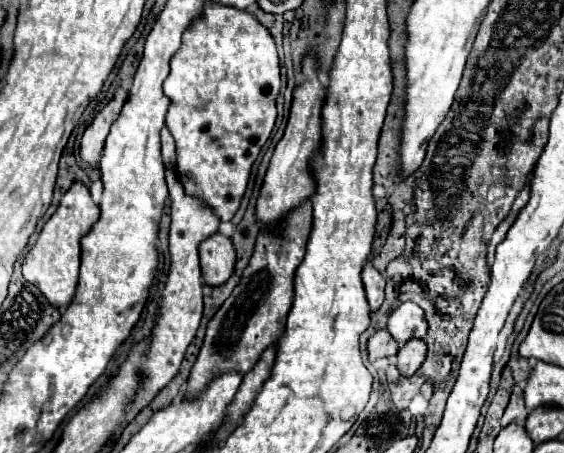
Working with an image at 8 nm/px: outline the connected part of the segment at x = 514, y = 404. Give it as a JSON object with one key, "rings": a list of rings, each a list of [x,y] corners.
{"rings":[[[514,386],[512,396],[510,396],[510,404],[502,416],[502,426],[508,426],[510,422],[524,424],[526,418],[528,418],[528,408],[524,406],[524,392],[520,386]]]}

